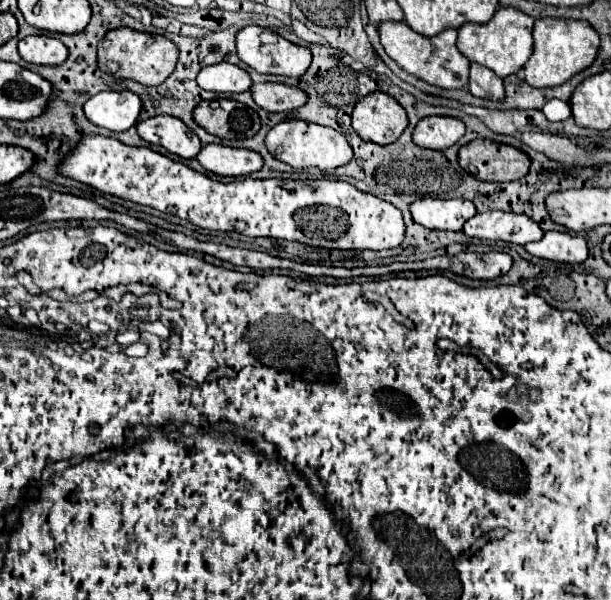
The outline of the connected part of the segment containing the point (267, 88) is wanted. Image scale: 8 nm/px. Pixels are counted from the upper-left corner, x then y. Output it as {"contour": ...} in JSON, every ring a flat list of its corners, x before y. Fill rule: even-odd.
{"contour":[[254,83,250,87,250,93,256,105,270,113,296,111,306,103,304,91,300,91,298,87,282,85,282,83]]}

